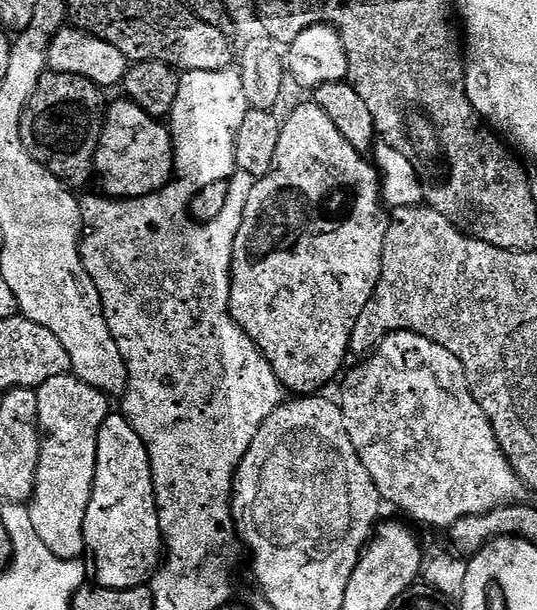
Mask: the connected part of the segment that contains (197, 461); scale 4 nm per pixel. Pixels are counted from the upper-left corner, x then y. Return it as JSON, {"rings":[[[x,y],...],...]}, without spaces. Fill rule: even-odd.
{"rings":[[[235,68],[218,70],[212,73],[203,73],[200,70],[183,72],[179,76],[179,92],[176,95],[176,104],[168,117],[168,126],[173,137],[174,147],[174,173],[165,187],[161,187],[156,193],[145,195],[139,199],[119,199],[117,201],[103,197],[101,194],[90,195],[81,200],[82,204],[82,264],[84,269],[92,277],[96,289],[102,298],[104,317],[108,321],[108,329],[120,349],[120,357],[124,359],[124,365],[128,371],[129,381],[126,390],[121,396],[121,414],[136,429],[140,441],[148,449],[150,468],[152,469],[152,481],[154,482],[154,496],[158,502],[158,516],[160,517],[160,529],[164,540],[165,563],[206,563],[206,575],[232,575],[230,565],[230,531],[232,535],[232,492],[234,489],[234,475],[238,472],[240,461],[244,453],[248,453],[248,445],[252,445],[252,437],[272,417],[272,413],[284,402],[284,388],[282,382],[272,373],[272,365],[258,351],[258,346],[247,337],[240,328],[238,320],[230,315],[230,266],[232,265],[232,249],[234,248],[233,234],[222,232],[222,225],[233,228],[236,223],[235,216],[227,213],[221,219],[214,219],[210,223],[195,223],[190,218],[189,212],[192,197],[200,193],[205,186],[227,182],[237,172],[235,161],[236,133],[244,122],[250,110],[247,97],[244,94],[242,74]]]}

